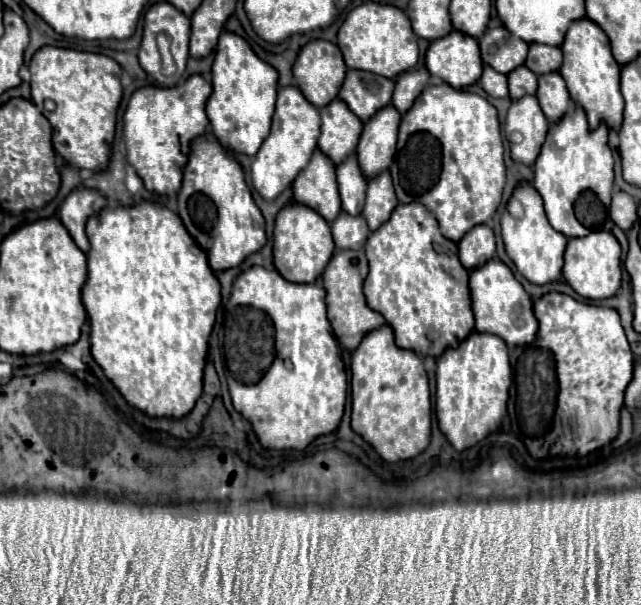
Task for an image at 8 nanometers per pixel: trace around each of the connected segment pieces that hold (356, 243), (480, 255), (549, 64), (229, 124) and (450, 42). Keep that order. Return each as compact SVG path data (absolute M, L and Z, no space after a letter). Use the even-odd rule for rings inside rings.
M341 212L339 218L331 222L331 232L337 248L361 250L369 236L369 226L363 216L351 216L347 212Z
M479 224L471 228L459 240L459 258L467 270L475 270L483 266L493 256L495 256L495 234L487 224Z
M531 44L525 66L539 76L539 74L547 74L551 70L559 70L561 60L563 60L563 54L561 54L559 46Z
M223 32L213 62L213 92L207 100L207 116L211 128L221 144L235 152L255 156L259 146L269 134L271 118L275 112L279 72L263 62L253 48L235 32Z
M453 30L429 44L425 54L427 70L453 88L465 88L479 80L483 70L479 44L475 38Z

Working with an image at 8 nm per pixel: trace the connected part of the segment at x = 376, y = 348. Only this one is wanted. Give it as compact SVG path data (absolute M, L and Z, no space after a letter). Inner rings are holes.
M389 324L371 330L351 358L351 426L387 462L407 460L423 452L431 436L431 398L421 356L395 346Z

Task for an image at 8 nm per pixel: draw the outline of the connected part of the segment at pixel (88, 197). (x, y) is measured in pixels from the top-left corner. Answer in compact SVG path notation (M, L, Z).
M79 186L63 200L59 208L59 220L69 230L71 238L83 252L89 250L89 240L85 234L87 218L97 214L103 206L105 206L105 196L99 190Z

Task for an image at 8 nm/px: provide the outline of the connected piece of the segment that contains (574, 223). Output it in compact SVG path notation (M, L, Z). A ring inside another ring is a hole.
M577 106L573 112L567 112L559 122L549 126L547 140L535 162L533 186L543 196L547 218L557 232L569 238L589 234L589 228L585 228L575 218L575 212L573 212L573 202L583 190L595 192L599 200L603 200L603 204L611 202L613 154L607 144L607 134L609 134L607 124L601 124L595 130L589 130L585 110Z

